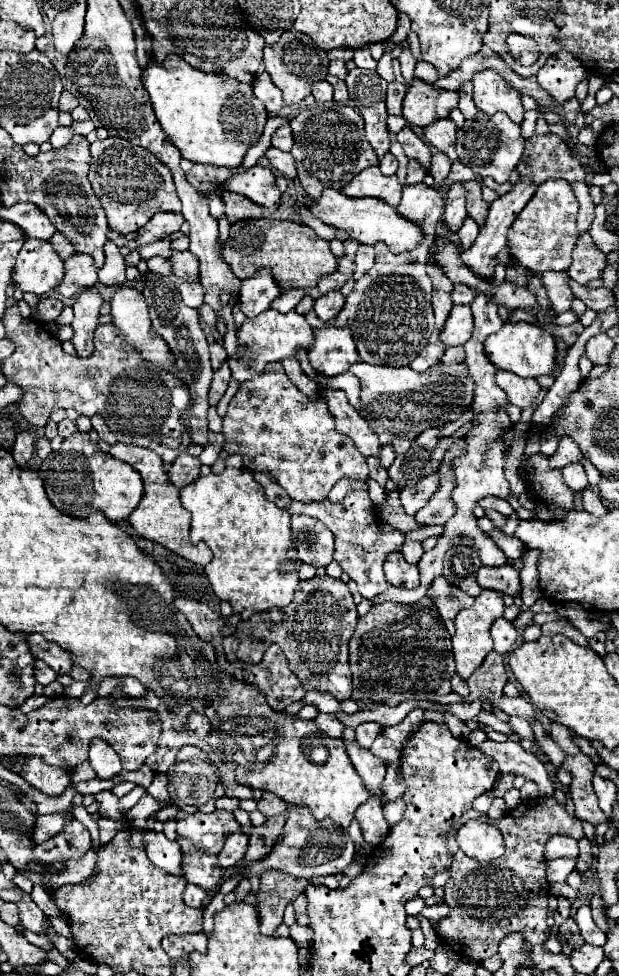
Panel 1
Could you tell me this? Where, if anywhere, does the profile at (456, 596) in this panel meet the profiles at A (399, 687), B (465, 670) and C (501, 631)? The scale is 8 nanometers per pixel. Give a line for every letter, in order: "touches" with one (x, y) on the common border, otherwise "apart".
A: touches (438, 612)
B: touches (461, 610)
C: apart

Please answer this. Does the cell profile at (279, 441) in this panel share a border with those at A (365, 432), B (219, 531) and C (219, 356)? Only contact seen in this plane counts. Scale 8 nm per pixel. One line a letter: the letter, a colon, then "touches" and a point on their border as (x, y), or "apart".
A: touches (340, 431)
B: touches (242, 461)
C: apart

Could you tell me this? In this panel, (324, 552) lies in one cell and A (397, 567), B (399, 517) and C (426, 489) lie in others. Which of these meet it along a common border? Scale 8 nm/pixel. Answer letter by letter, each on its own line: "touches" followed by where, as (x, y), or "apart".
A: apart
B: apart
C: apart

